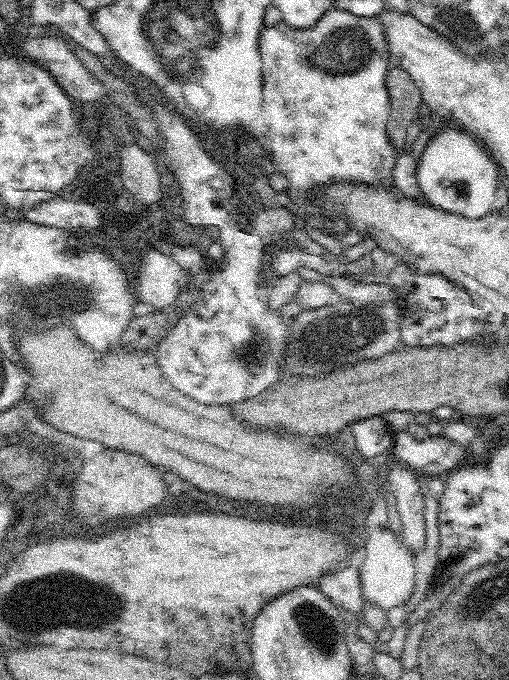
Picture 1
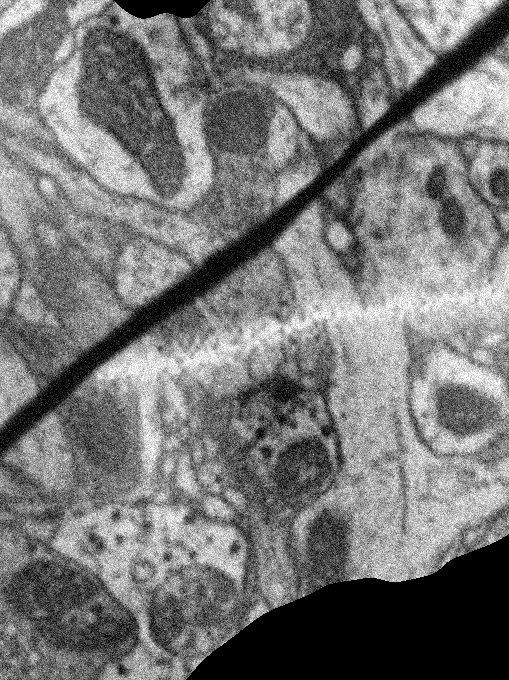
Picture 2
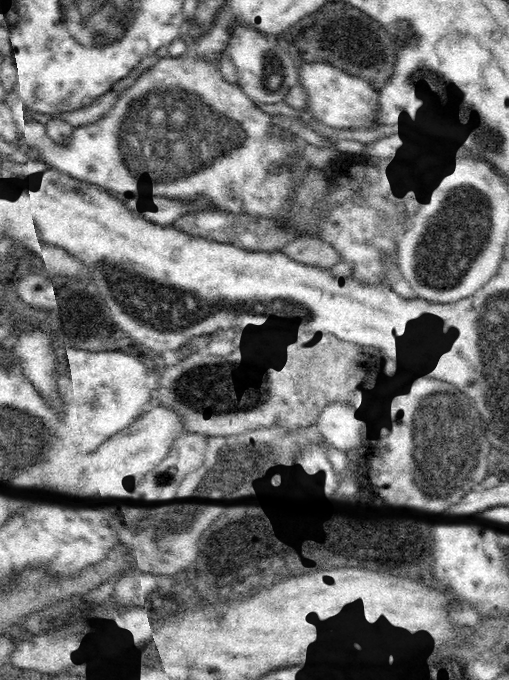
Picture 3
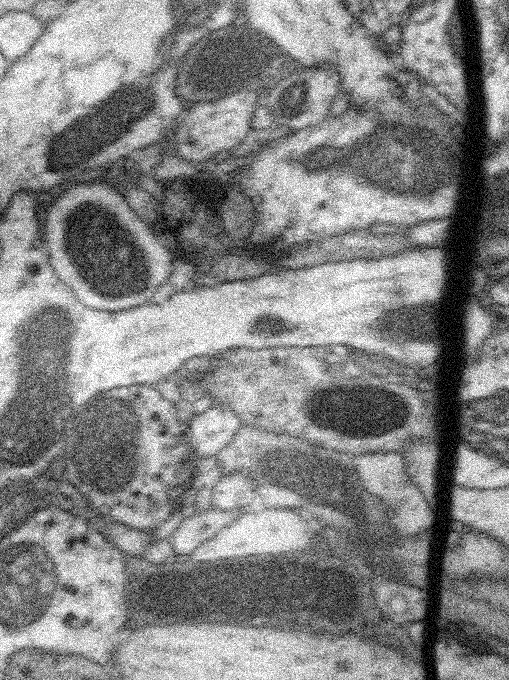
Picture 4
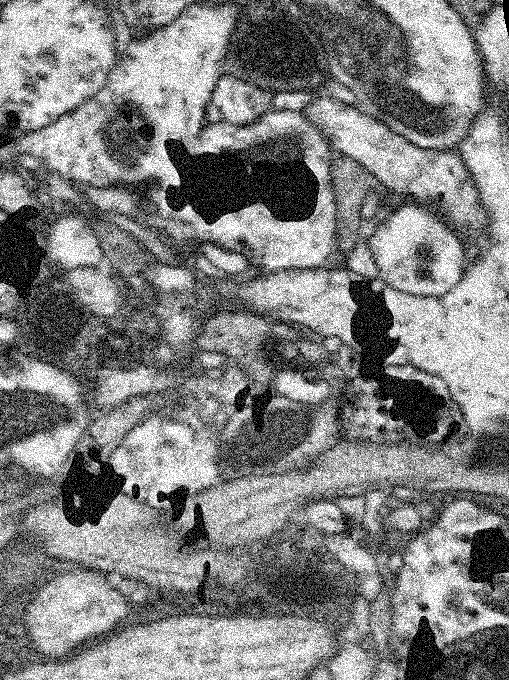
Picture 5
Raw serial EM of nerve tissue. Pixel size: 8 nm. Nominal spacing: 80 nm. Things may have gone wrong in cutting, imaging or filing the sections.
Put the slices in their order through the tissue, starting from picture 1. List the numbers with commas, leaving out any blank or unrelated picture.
1, 5, 2, 4, 3

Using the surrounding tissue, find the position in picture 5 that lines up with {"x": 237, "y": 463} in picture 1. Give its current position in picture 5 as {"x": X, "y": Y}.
{"x": 195, "y": 565}

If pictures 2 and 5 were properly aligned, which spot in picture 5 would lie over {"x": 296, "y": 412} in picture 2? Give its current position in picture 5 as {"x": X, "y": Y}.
{"x": 373, "y": 397}

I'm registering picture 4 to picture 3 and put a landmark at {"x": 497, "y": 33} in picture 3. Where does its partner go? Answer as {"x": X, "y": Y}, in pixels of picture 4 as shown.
{"x": 59, "y": 52}

